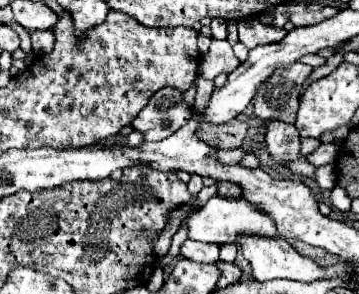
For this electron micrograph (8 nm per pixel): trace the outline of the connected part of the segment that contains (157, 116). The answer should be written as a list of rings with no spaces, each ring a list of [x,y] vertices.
[[[174,88],[158,90],[132,122],[132,128],[142,132],[144,142],[156,142],[172,136],[172,132],[184,126],[192,114],[192,108],[186,108],[182,98],[184,96]]]

